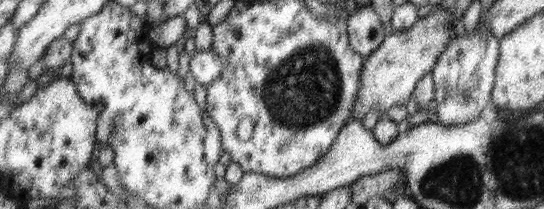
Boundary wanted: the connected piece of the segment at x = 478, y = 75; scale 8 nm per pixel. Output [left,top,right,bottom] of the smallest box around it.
[432,28,499,126]

